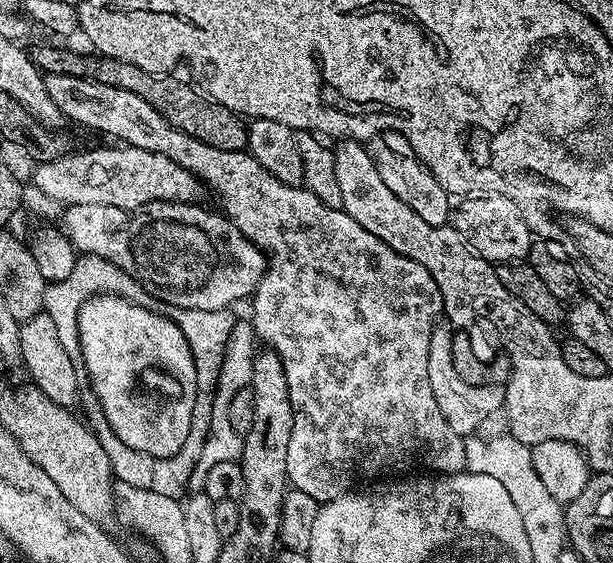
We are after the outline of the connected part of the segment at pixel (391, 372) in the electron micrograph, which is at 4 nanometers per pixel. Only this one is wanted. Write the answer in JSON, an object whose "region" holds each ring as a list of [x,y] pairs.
{"region":[[[46,74],[44,78],[47,92],[69,123],[71,121],[78,123],[81,127],[90,127],[93,131],[102,131],[103,134],[113,138],[110,140],[120,141],[122,144],[139,149],[147,149],[151,153],[163,153],[163,157],[171,157],[171,161],[175,161],[183,169],[197,176],[206,188],[211,187],[221,195],[222,208],[220,207],[220,210],[225,218],[230,219],[260,251],[264,251],[268,256],[265,275],[251,296],[251,304],[253,303],[251,322],[258,340],[276,353],[279,361],[283,361],[283,373],[287,377],[287,389],[291,393],[293,432],[291,441],[287,445],[287,473],[292,490],[302,491],[310,497],[315,497],[315,501],[320,505],[354,490],[356,483],[353,482],[356,479],[377,479],[380,475],[397,477],[402,473],[458,475],[466,470],[466,440],[459,433],[455,433],[455,429],[447,425],[443,413],[439,413],[439,405],[431,393],[431,380],[427,378],[427,357],[431,353],[431,333],[442,318],[443,308],[439,285],[435,285],[435,277],[431,277],[431,273],[427,273],[427,269],[423,269],[419,261],[395,253],[395,249],[379,241],[375,233],[363,229],[363,225],[359,225],[359,221],[355,221],[355,217],[351,217],[344,209],[323,205],[323,201],[319,201],[319,197],[315,197],[315,193],[311,193],[308,187],[304,185],[292,187],[279,181],[274,175],[267,173],[267,169],[263,169],[263,165],[259,165],[259,161],[255,161],[255,157],[250,155],[248,150],[224,151],[181,132],[175,125],[169,124],[162,113],[153,109],[147,101],[143,101],[142,97],[128,92],[127,89],[97,83],[83,76]]]}

